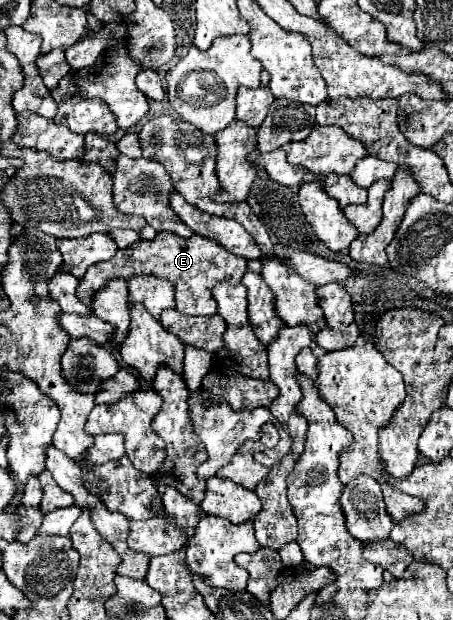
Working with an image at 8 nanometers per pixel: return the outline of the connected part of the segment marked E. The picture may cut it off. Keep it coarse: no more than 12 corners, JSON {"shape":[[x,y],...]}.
{"shape":[[171,232],[119,248],[79,280],[91,296],[111,276],[171,280],[181,314],[211,316],[217,282],[239,284],[247,260],[215,240]]}

